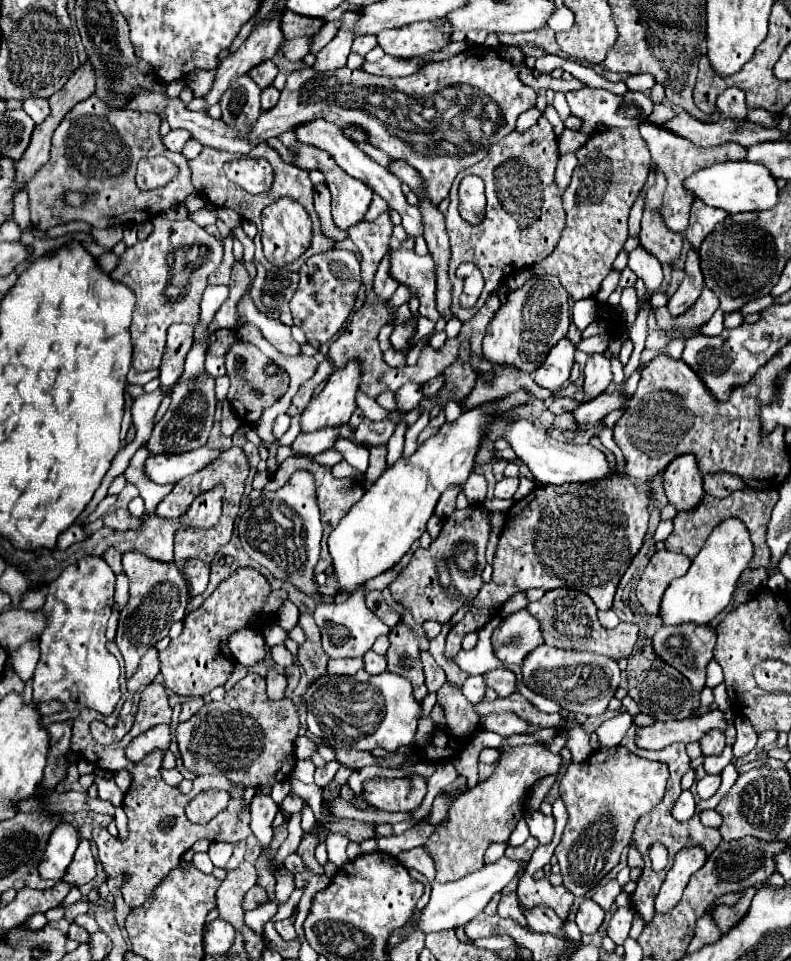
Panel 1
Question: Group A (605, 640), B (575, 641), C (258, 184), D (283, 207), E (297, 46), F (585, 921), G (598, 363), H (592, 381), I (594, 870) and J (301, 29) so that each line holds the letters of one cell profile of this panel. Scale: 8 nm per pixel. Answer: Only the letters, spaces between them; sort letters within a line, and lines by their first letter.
A B
C
D
E
F
G H
I
J

